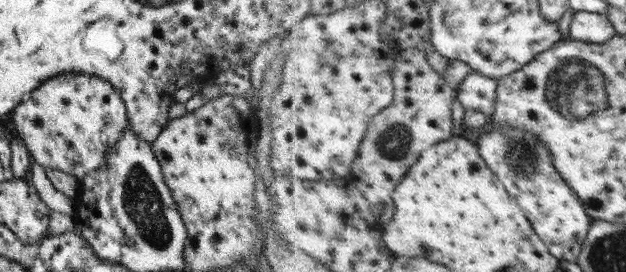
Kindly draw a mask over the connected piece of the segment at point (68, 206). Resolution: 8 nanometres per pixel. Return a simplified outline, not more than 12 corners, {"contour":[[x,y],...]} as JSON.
{"contour":[[36,162],[29,178],[49,210],[71,216],[70,198],[53,188]]}

